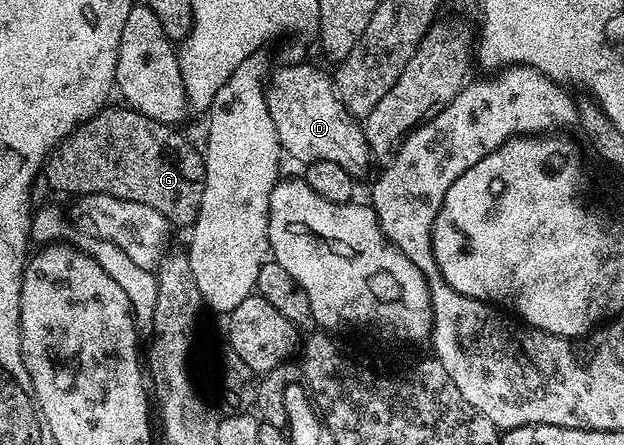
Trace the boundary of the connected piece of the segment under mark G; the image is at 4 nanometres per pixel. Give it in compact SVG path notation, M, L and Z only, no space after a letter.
M105 107L95 113L89 121L83 121L78 128L65 137L44 162L43 180L48 180L52 189L60 193L75 195L105 193L122 200L133 200L154 207L173 226L191 227L199 213L204 187L204 154L195 149L179 132L179 128L150 119L136 109Z

